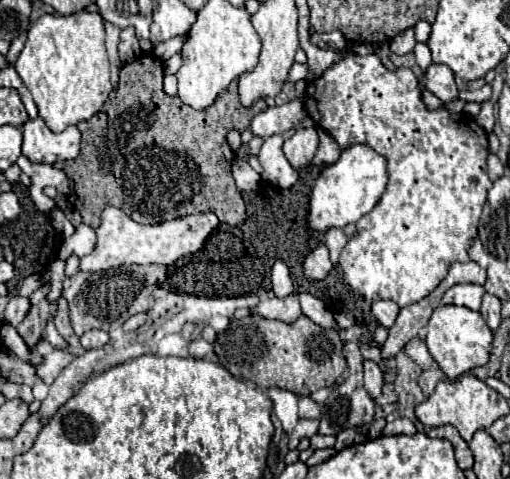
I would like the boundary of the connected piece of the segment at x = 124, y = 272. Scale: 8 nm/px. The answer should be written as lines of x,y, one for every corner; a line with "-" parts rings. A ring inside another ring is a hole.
123,265
113,267
103,273
91,273
83,283
77,297
69,303
69,317
73,331
81,337
85,331
103,329
107,333
123,327
123,323
137,315
139,311
145,313
151,309
153,299
151,291
165,279
167,269
161,265

